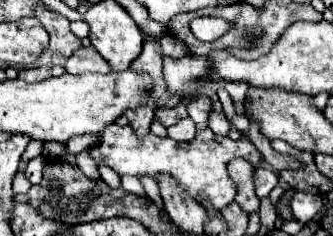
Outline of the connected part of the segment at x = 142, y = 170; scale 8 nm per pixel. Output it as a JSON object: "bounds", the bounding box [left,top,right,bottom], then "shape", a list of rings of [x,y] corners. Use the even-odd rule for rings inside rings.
{"bounds":[91,96,263,210],"shape":[[[199,96],[191,100],[187,105],[188,116],[196,123],[197,132],[191,142],[175,142],[171,138],[159,138],[155,134],[147,134],[147,138],[137,138],[135,130],[129,126],[117,126],[109,124],[101,134],[101,144],[91,148],[91,156],[101,162],[105,160],[107,166],[111,166],[119,176],[133,174],[133,176],[151,176],[155,178],[157,172],[169,172],[173,174],[179,184],[197,198],[201,192],[213,202],[217,210],[227,206],[237,192],[237,186],[233,180],[227,180],[227,164],[233,158],[245,158],[253,168],[257,168],[263,162],[263,156],[259,150],[245,138],[245,140],[231,140],[225,136],[217,136],[211,132],[207,120],[211,114],[211,100],[205,96]]]}

